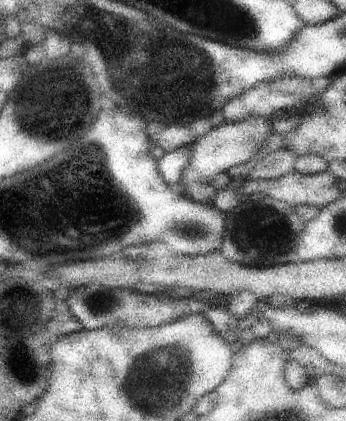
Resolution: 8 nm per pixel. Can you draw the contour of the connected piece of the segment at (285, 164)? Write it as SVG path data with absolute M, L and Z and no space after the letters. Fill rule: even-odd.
M278 148L276 152L268 152L260 162L254 166L254 170L248 174L247 178L262 178L262 180L272 180L280 178L288 172L294 170L296 156L288 148Z

